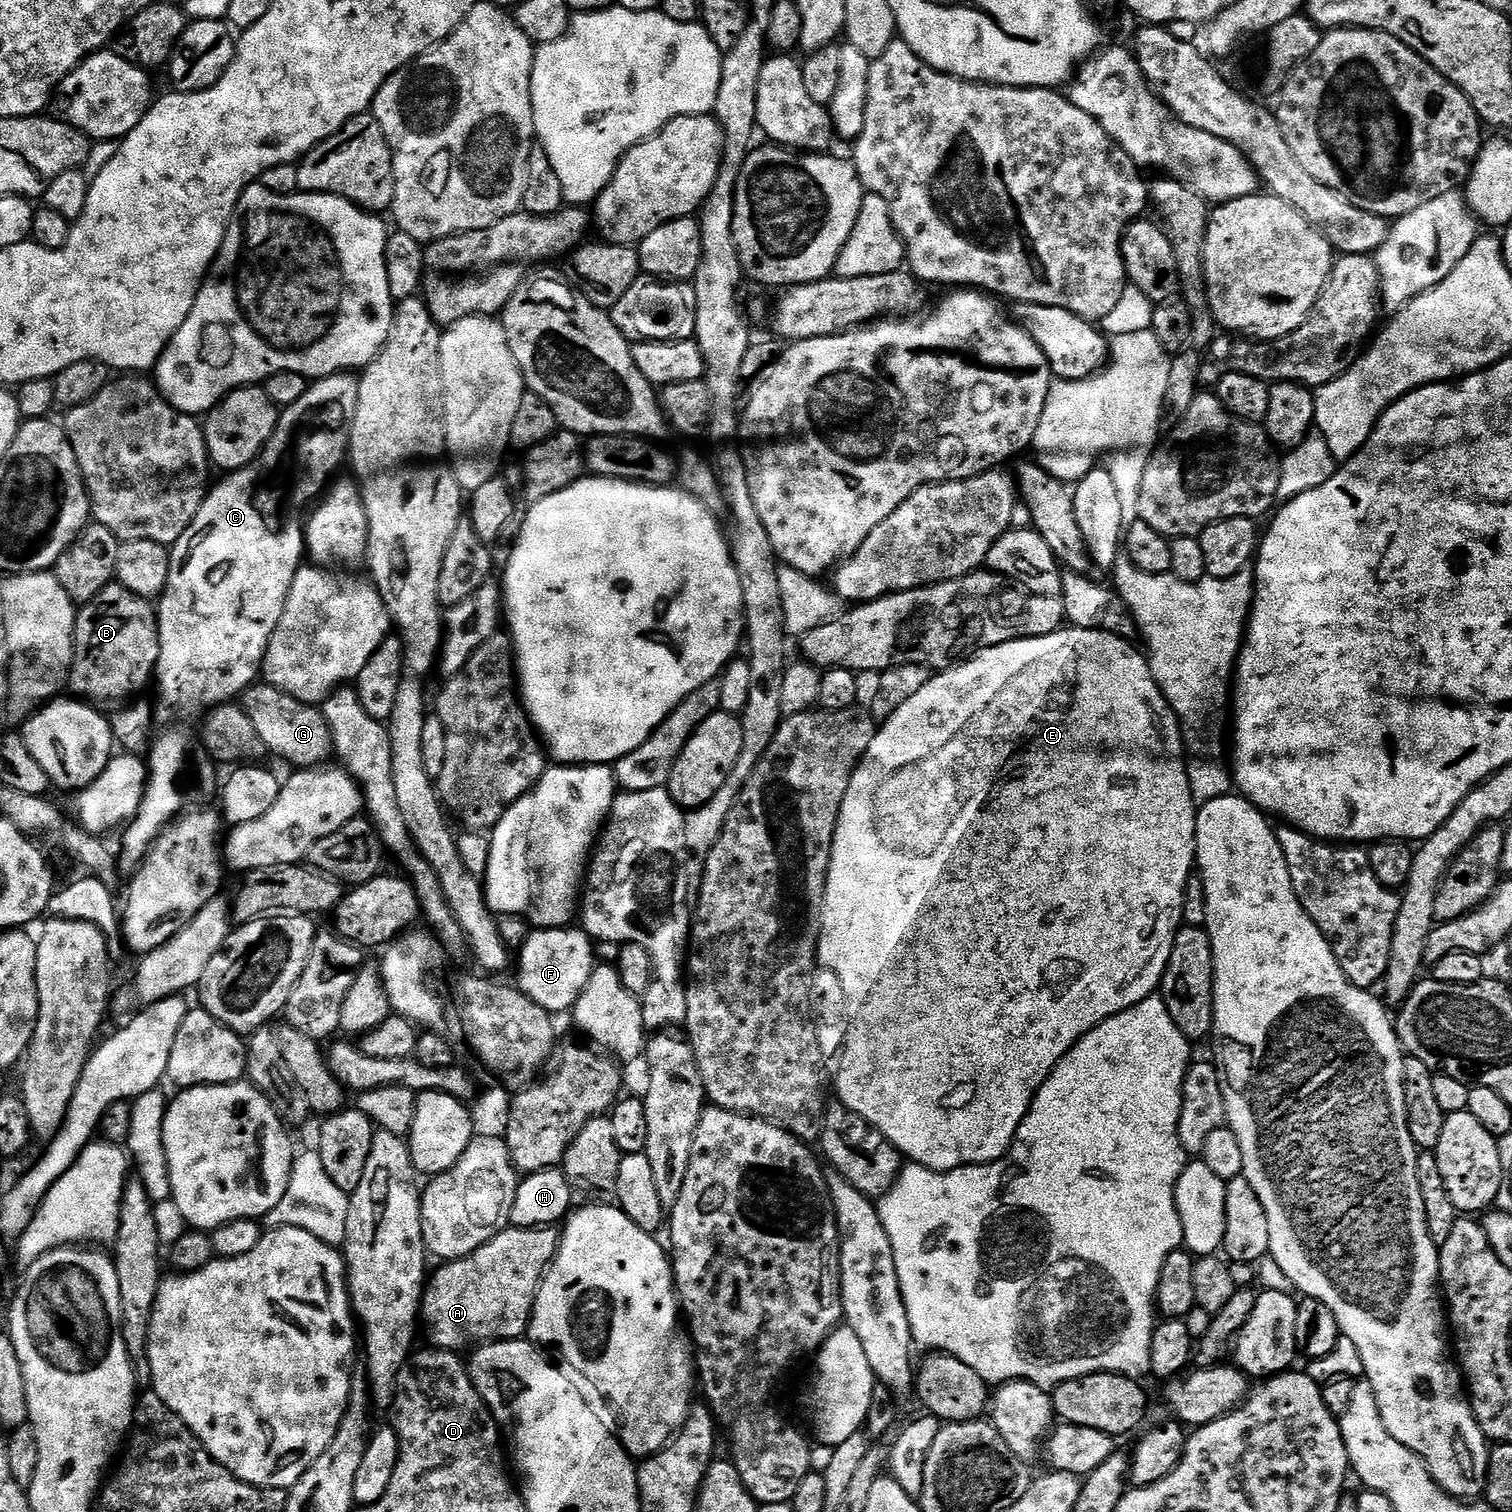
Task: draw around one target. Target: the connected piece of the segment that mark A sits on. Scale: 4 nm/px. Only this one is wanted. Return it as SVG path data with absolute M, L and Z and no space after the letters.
M509 1226L470 1255L460 1260L441 1263L440 1269L431 1273L422 1301L422 1320L425 1325L428 1323L428 1332L432 1335L431 1343L445 1350L461 1350L460 1348L468 1347L471 1349L477 1342L521 1339L528 1331L529 1322L532 1321L532 1307L536 1301L540 1281L543 1280L548 1265L556 1257L559 1248L560 1232L555 1227Z

